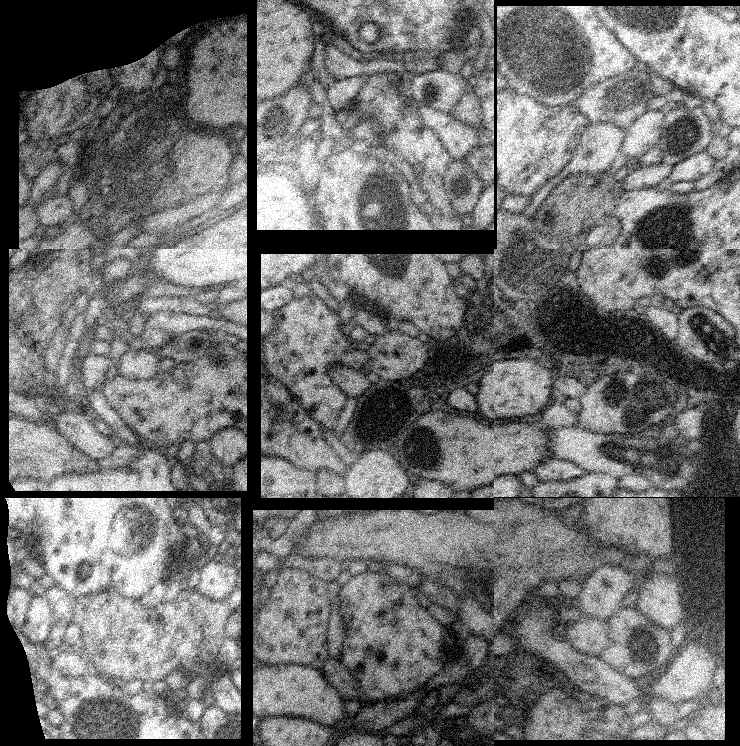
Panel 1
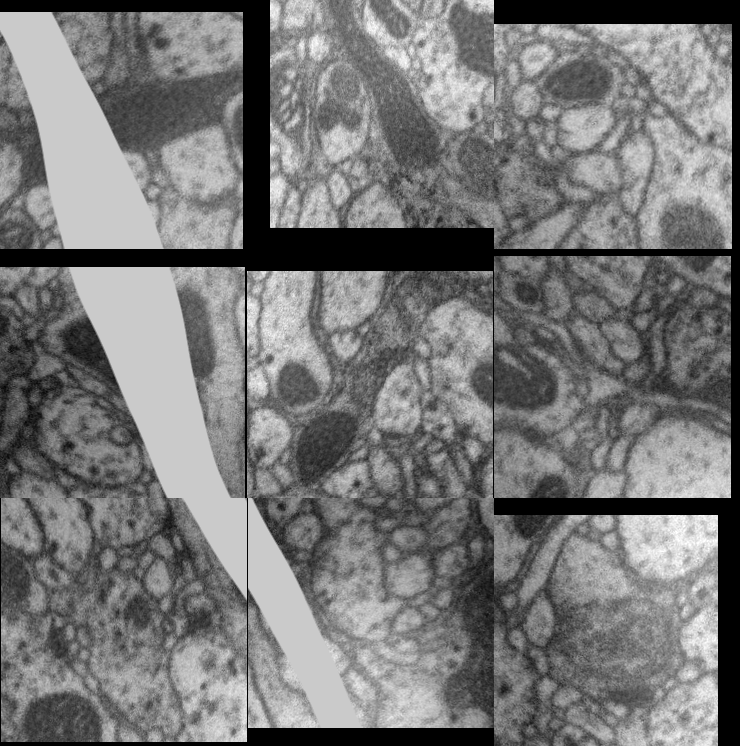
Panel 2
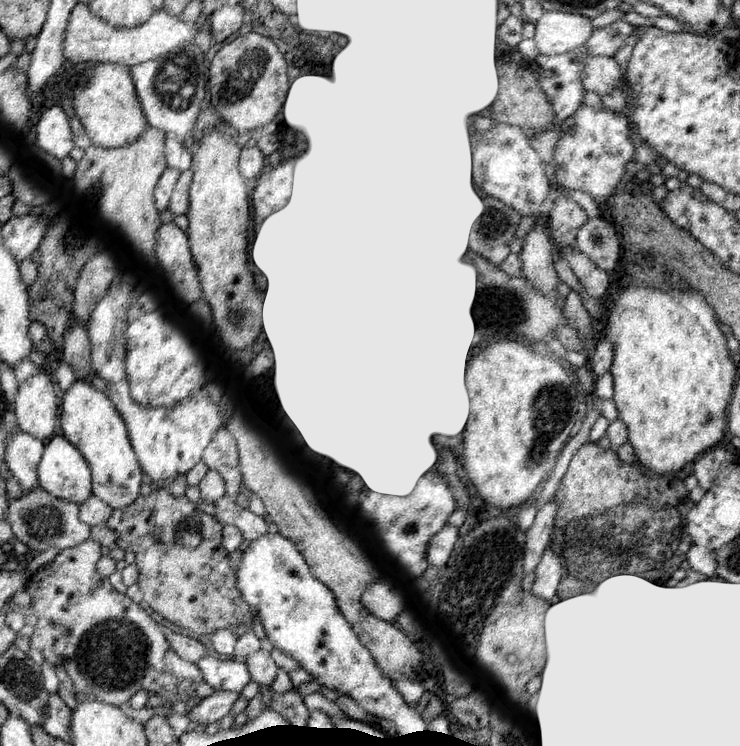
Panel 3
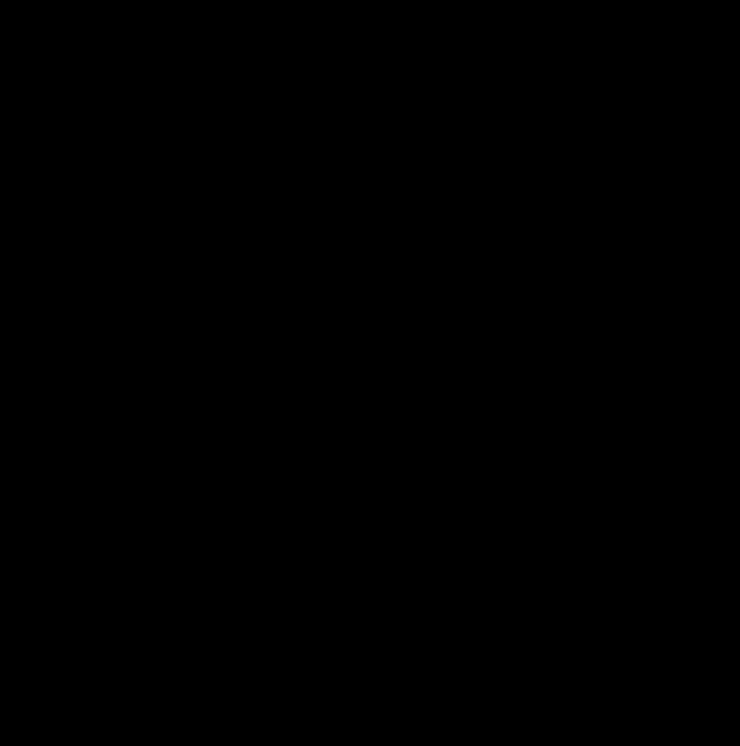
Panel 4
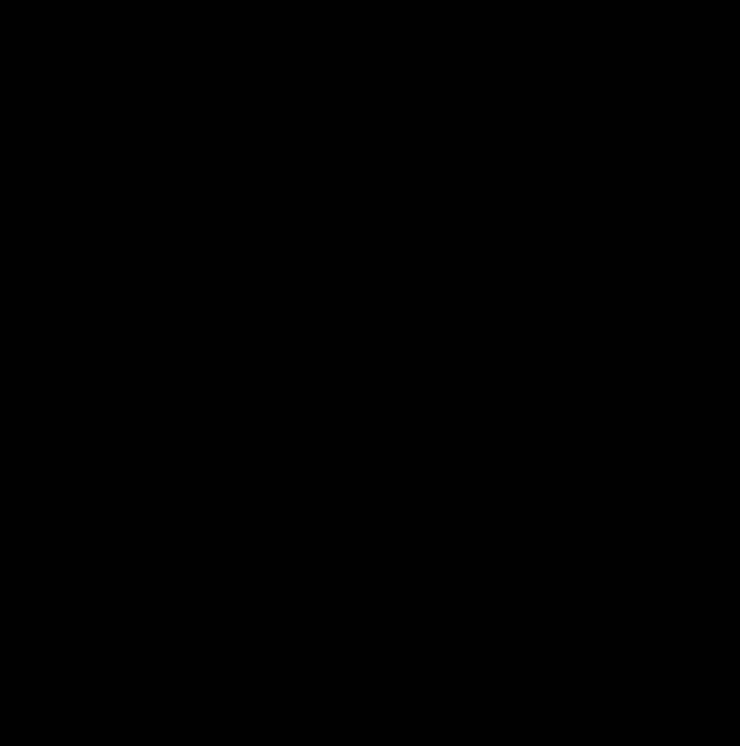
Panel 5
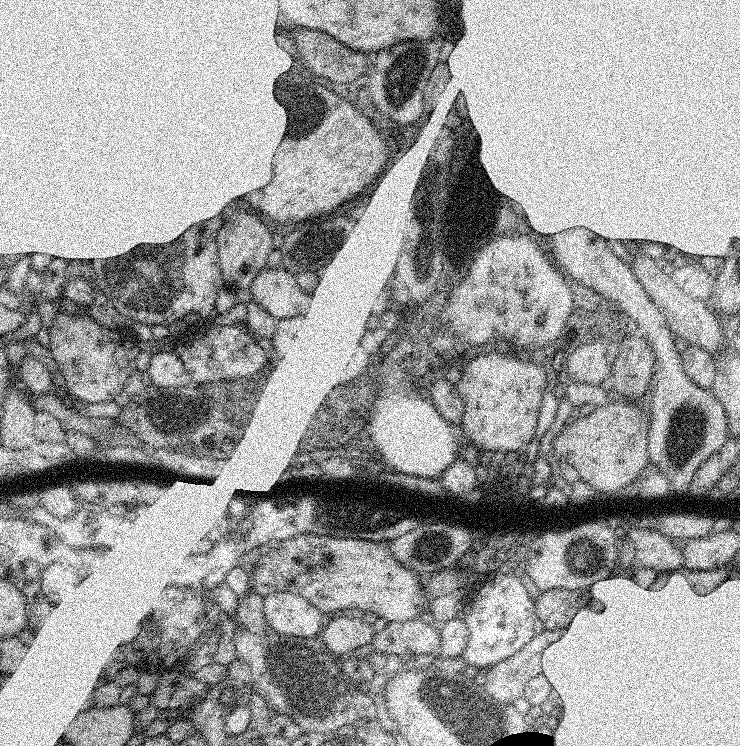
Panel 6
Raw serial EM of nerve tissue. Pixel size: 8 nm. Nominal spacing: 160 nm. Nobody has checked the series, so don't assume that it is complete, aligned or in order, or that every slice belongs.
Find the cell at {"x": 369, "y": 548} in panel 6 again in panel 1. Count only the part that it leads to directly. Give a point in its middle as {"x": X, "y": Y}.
{"x": 268, "y": 690}

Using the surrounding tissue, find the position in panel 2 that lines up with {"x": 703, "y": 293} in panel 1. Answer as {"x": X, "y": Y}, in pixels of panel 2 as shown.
{"x": 418, "y": 11}

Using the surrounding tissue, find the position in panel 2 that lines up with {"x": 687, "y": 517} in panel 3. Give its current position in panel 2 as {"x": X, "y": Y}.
{"x": 681, "y": 624}

